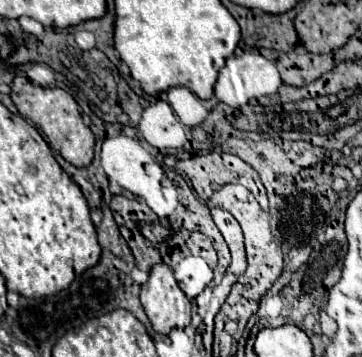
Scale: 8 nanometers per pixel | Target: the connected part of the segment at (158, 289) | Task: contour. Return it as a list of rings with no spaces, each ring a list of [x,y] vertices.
[[[166,263],[152,267],[150,279],[142,285],[140,301],[158,333],[168,335],[172,329],[184,329],[190,323],[190,301]]]

